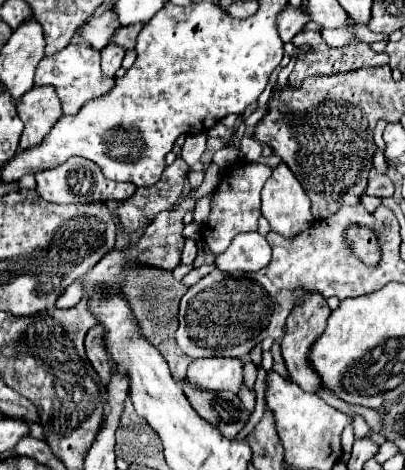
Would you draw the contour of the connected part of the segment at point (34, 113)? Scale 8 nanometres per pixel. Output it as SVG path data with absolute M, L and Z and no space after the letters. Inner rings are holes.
M47 85L33 87L31 91L27 91L17 103L17 113L25 123L19 141L21 149L39 145L39 141L45 139L47 131L51 131L51 127L63 115L59 97L55 95L55 87L47 87Z

